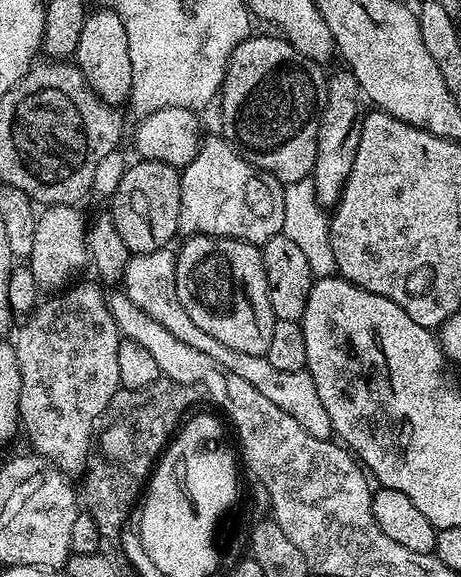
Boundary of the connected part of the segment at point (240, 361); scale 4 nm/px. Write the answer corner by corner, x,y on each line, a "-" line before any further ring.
174,248
158,249
148,253
136,253
129,259
129,263
123,272
121,282
122,292
126,293
129,300
137,303
145,315
157,319
173,339
181,339
181,343
189,343
189,347
197,347
197,351
205,351
209,359
213,359
220,367
227,369
233,375
241,375
249,387
257,387
265,399
277,403
285,415
293,415
309,435
313,435
322,441
332,440
333,423
329,423
329,414
325,412
325,406
317,395
317,387
313,383
310,373
306,371
277,371
273,363
267,361
266,356
254,357
245,355
241,351
233,351
225,347
225,343
217,343
213,335
201,331
193,319
189,319
185,307
181,307
181,299
177,299
177,275
175,274
175,258
177,256

